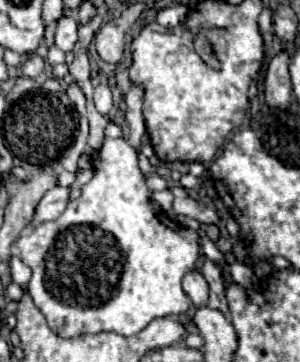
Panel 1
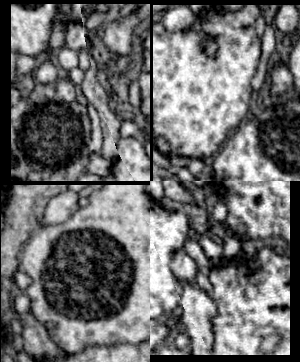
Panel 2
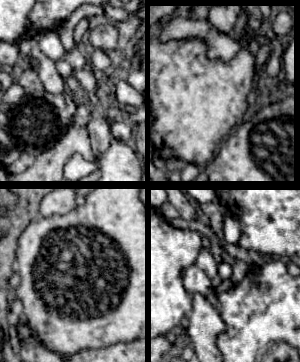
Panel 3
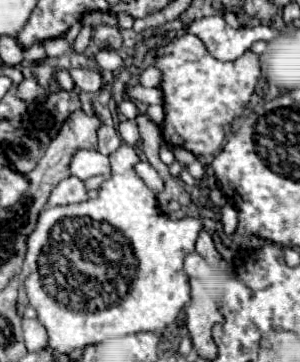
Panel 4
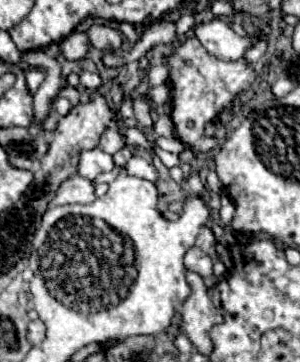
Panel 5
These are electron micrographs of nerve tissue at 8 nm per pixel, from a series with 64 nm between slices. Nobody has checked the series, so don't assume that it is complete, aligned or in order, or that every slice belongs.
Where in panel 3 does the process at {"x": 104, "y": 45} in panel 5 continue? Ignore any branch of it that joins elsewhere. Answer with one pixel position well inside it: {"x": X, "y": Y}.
{"x": 104, "y": 37}

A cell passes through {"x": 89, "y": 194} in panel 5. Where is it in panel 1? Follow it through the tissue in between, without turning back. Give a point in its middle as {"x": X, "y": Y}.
{"x": 54, "y": 204}

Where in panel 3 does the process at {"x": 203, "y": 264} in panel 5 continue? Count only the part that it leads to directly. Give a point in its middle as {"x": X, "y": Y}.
{"x": 195, "y": 281}

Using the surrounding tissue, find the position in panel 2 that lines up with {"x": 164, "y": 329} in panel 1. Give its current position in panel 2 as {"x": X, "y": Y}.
{"x": 155, "y": 327}

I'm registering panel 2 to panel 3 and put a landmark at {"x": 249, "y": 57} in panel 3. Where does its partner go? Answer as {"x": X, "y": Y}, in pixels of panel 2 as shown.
{"x": 255, "y": 51}

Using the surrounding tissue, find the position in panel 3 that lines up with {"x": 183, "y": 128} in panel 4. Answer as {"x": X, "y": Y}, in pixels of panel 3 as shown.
{"x": 177, "y": 133}

